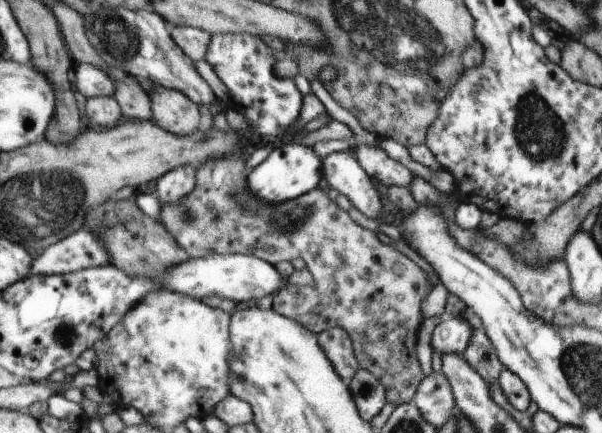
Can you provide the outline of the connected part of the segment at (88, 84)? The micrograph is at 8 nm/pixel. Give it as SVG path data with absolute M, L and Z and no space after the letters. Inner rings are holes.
M77 64L75 67L75 87L87 100L98 96L115 96L115 81L99 67Z

